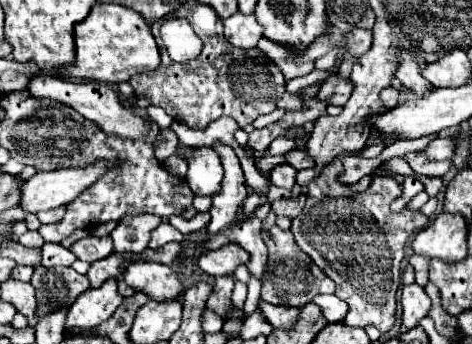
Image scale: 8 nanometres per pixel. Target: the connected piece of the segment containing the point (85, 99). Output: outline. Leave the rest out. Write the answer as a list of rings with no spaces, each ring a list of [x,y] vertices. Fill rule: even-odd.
[[[38,74],[30,80],[28,92],[34,98],[52,98],[56,102],[62,102],[62,104],[74,108],[84,118],[92,120],[108,136],[122,136],[122,138],[132,138],[132,140],[144,138],[146,140],[146,136],[150,134],[150,122],[142,120],[140,116],[134,116],[134,112],[130,112],[128,108],[122,108],[118,94],[112,88],[108,88],[108,84],[102,84],[102,82],[70,82],[66,78],[56,78],[56,76],[50,76],[50,74]]]

